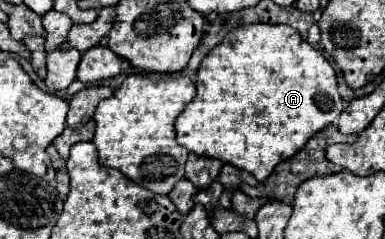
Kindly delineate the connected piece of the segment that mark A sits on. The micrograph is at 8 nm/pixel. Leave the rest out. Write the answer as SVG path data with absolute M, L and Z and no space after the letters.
M249 24L231 30L201 62L197 70L197 96L177 118L177 142L197 156L217 158L253 174L259 182L273 168L291 158L323 126L335 124L343 112L343 100L337 92L335 68L319 50L309 46L291 26Z

